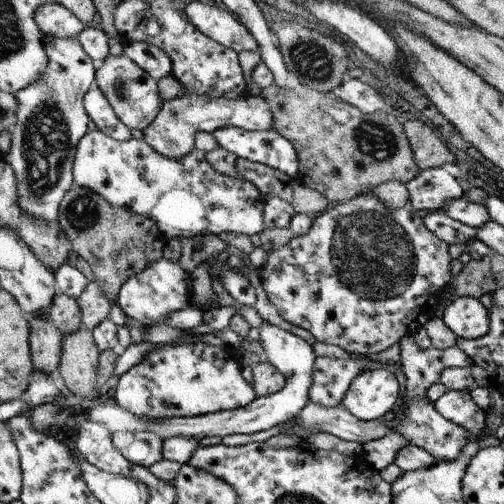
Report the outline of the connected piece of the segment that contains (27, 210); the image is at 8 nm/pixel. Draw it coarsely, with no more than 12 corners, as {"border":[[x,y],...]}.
{"border":[[46,37],[49,66],[15,96],[6,160],[17,204],[58,225],[88,132],[94,66]]}

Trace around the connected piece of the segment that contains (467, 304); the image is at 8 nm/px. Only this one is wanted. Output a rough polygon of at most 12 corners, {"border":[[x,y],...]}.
{"border":[[475,297],[452,298],[439,315],[457,338],[489,332],[489,310]]}

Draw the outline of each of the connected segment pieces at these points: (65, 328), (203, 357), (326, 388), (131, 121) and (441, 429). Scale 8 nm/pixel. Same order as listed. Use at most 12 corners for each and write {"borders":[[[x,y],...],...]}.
{"borders":[[[54,296],[48,318],[65,336],[82,327],[77,300]],[[158,345],[121,375],[138,417],[196,417],[256,398],[230,347]],[[316,358],[311,402],[341,404],[368,358]],[[108,56],[98,87],[130,129],[163,106],[158,84],[128,56]],[[402,338],[403,418],[394,430],[438,461],[457,460],[469,432],[426,398],[447,367],[474,363],[458,346],[421,350]]]}

